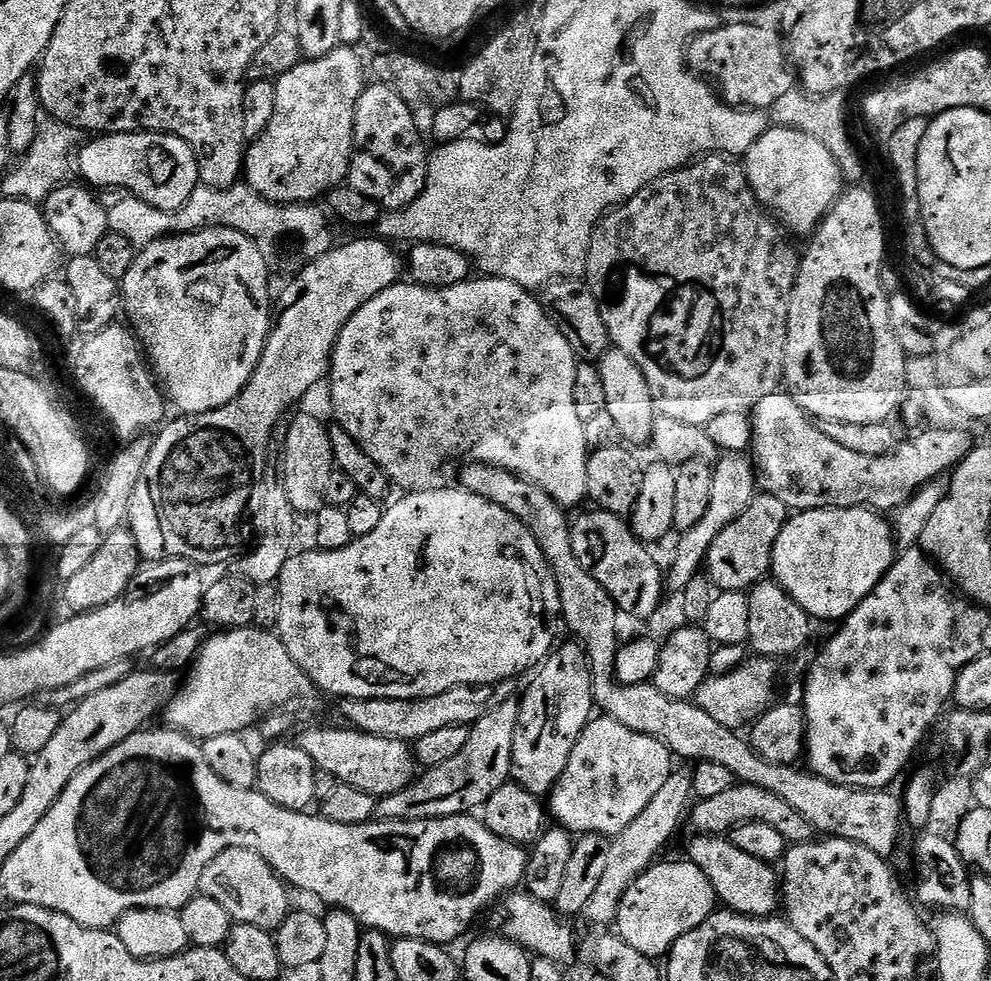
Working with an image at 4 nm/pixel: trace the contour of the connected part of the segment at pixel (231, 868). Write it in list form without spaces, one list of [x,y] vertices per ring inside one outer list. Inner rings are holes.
[[[231,848],[218,854],[218,858],[214,858],[206,870],[202,870],[199,895],[214,898],[214,902],[220,903],[232,915],[235,923],[258,926],[275,933],[290,911],[288,892],[289,885],[280,879],[262,854],[254,854],[254,850]]]

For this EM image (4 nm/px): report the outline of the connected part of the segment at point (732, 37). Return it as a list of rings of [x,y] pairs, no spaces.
[[[725,24],[711,28],[692,39],[686,64],[715,85],[724,103],[745,110],[769,110],[798,84],[781,33],[761,27]]]

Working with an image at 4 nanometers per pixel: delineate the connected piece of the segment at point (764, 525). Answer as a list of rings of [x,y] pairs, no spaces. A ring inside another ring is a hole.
[[[757,494],[740,517],[714,538],[714,546],[708,551],[706,573],[721,592],[748,592],[771,573],[774,546],[789,519],[790,510],[779,496]]]

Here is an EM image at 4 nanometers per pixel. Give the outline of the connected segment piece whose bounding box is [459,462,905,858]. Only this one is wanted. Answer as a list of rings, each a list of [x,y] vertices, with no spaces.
[[[468,462],[464,466],[465,468],[460,472],[459,483],[467,492],[473,492],[498,506],[502,506],[510,514],[517,516],[528,527],[530,534],[534,534],[534,538],[556,579],[560,594],[560,614],[563,627],[568,627],[576,635],[573,637],[584,647],[588,661],[592,663],[592,693],[596,699],[596,708],[603,715],[622,722],[622,726],[626,726],[638,734],[646,734],[650,738],[662,742],[671,750],[673,757],[680,759],[681,756],[684,760],[692,760],[691,762],[701,760],[719,762],[721,766],[728,767],[730,774],[734,774],[737,782],[759,786],[761,790],[770,790],[770,794],[778,794],[778,798],[782,798],[782,802],[787,802],[794,810],[798,810],[798,814],[802,814],[802,818],[806,818],[806,822],[810,822],[813,831],[821,837],[837,836],[843,840],[858,842],[858,846],[866,846],[866,850],[874,850],[874,854],[879,856],[891,857],[891,852],[895,850],[896,843],[900,840],[900,820],[902,824],[905,819],[904,806],[899,795],[891,796],[891,791],[883,788],[842,786],[814,775],[807,767],[770,762],[759,756],[751,743],[745,737],[744,740],[740,737],[743,735],[739,731],[722,726],[722,722],[710,718],[710,714],[706,714],[706,710],[702,710],[699,704],[691,699],[675,700],[670,698],[666,694],[662,694],[662,690],[658,690],[656,685],[651,682],[638,686],[623,684],[616,676],[616,655],[622,643],[619,632],[622,613],[616,607],[610,593],[602,586],[602,582],[598,582],[598,578],[594,578],[594,574],[590,574],[590,570],[586,570],[582,566],[582,562],[578,562],[578,554],[574,552],[569,513],[546,490],[542,490],[542,486],[524,480],[515,472],[499,468],[493,464],[481,464],[479,462]]]

